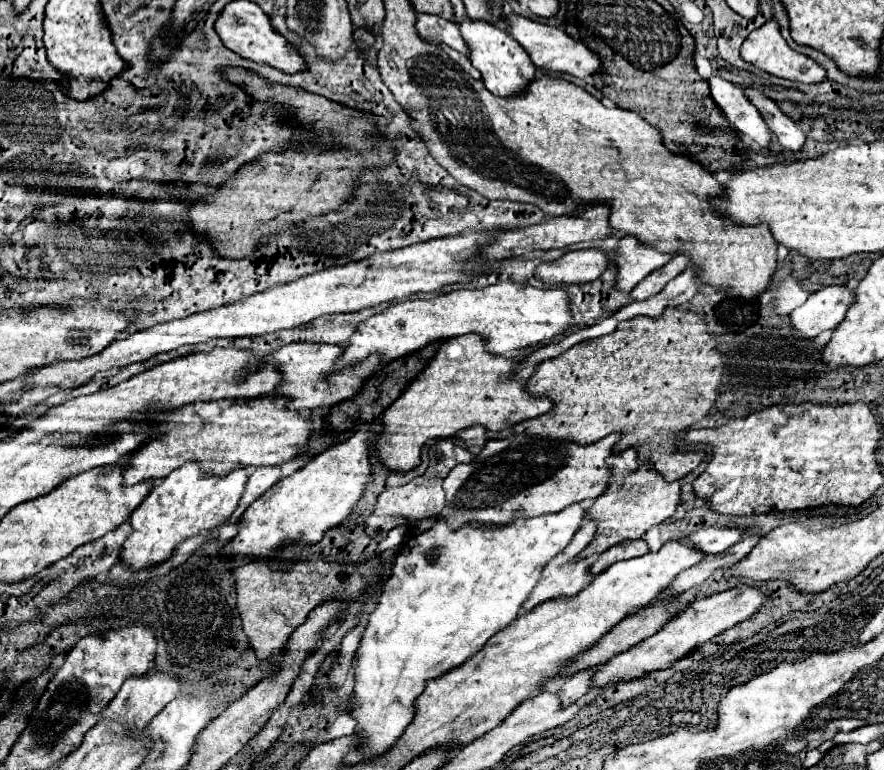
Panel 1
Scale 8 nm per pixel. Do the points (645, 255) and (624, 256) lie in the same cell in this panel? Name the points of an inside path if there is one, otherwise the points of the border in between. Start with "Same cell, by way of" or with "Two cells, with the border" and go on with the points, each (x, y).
Same cell, by way of (635, 255)

